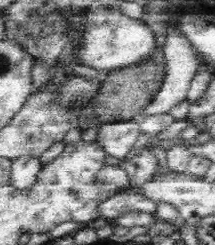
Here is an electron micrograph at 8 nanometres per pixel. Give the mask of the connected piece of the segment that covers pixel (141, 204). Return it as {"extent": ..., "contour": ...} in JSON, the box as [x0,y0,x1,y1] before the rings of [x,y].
{"extent":[99,186,156,223],"contour":[[[131,186],[123,190],[119,190],[99,205],[101,217],[111,221],[112,223],[121,215],[133,211],[143,211],[147,214],[154,214],[156,202],[149,197],[141,188],[141,186]]]}

